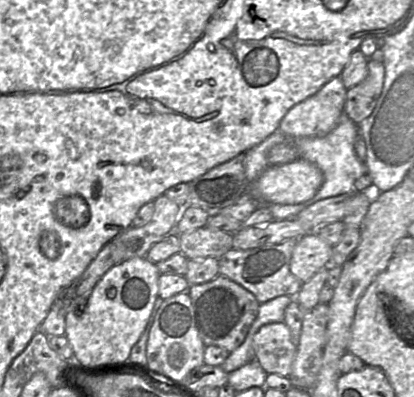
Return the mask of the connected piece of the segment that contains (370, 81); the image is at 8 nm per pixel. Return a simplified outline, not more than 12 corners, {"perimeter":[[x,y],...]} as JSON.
{"perimeter":[[368,58],[367,77],[346,93],[344,113],[357,125],[371,115],[384,64]]}

